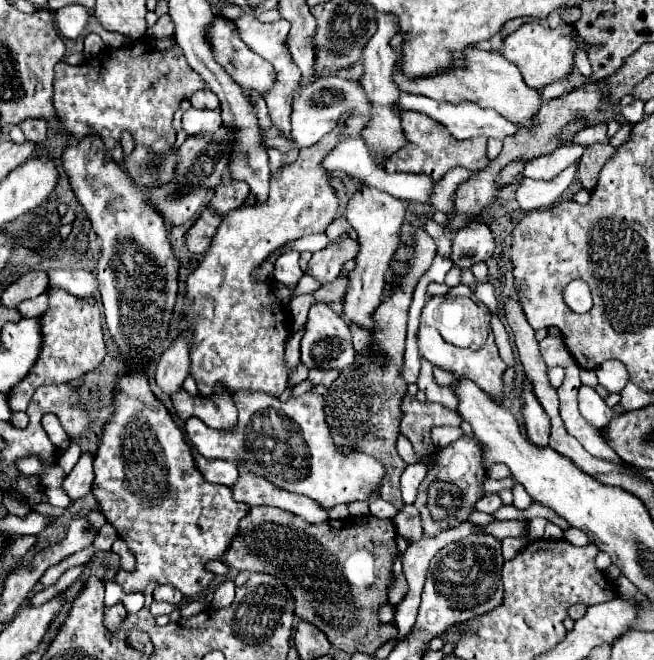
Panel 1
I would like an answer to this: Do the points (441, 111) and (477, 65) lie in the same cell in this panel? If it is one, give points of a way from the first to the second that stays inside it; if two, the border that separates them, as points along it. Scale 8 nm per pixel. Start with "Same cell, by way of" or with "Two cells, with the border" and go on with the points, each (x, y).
Two cells, with the border (401, 91), (457, 105), (468, 101), (480, 106), (480, 108), (495, 110), (498, 114), (504, 116), (506, 120), (519, 126), (519, 128)

